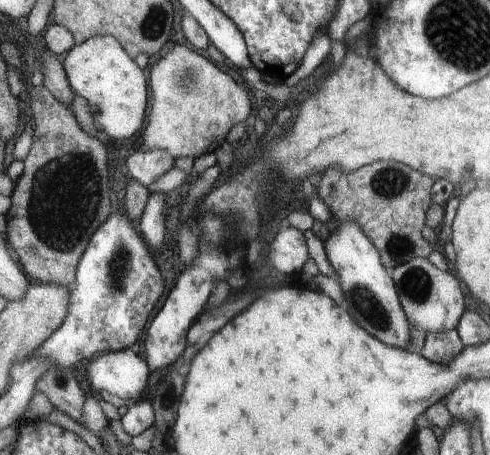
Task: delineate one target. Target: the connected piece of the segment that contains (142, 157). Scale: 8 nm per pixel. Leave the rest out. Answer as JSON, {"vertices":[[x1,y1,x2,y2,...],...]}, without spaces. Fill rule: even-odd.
{"vertices":[[146,149,132,154,126,162,126,168,130,176,134,176,140,184,147,187,173,168,174,160,175,158,168,151]]}

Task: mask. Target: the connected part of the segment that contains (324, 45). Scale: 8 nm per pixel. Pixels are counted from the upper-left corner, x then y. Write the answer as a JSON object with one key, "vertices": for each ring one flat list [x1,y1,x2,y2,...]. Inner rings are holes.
{"vertices":[[326,27,322,31,319,31,313,38,313,42,306,49,300,66,282,81,288,84,288,86,296,86,300,80,304,80,308,74,312,74,328,58,328,54,332,50,331,41]]}

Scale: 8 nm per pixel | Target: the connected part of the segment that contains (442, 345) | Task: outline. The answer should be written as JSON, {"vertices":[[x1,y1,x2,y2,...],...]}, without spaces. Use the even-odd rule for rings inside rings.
{"vertices":[[450,329,446,332,427,333,424,346,418,352,432,362,447,366,464,347,457,329]]}

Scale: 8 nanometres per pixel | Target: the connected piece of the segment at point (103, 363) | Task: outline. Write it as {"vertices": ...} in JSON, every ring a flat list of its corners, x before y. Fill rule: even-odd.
{"vertices":[[130,349,97,354,89,360,87,368,88,382,98,393,116,394,122,400,140,397,151,373,146,359]]}

